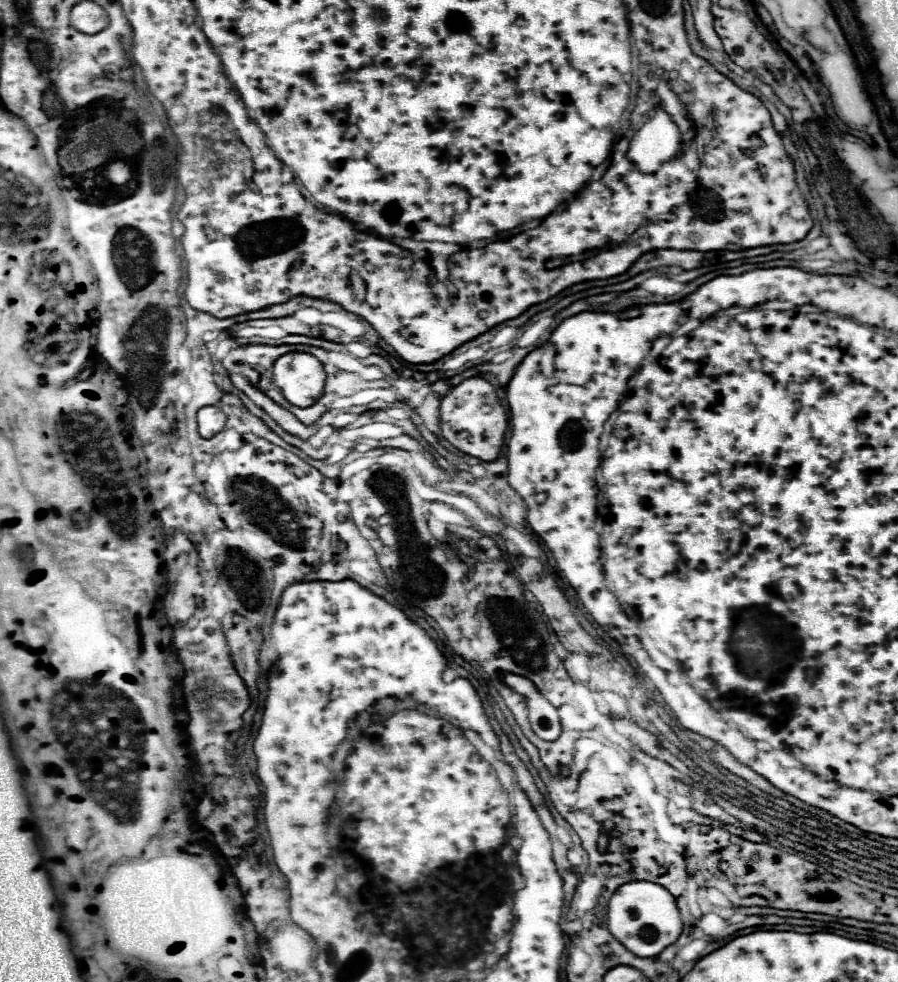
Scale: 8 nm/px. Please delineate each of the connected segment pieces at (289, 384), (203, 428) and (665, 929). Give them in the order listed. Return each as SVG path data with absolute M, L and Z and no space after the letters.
M286 353L274 363L274 383L284 397L298 407L316 403L324 389L326 371L322 363L308 353Z
M202 407L198 411L198 431L202 437L212 437L226 425L226 415L218 407Z
M630 881L618 887L608 903L608 929L634 955L654 957L680 937L682 919L668 889L650 881Z

